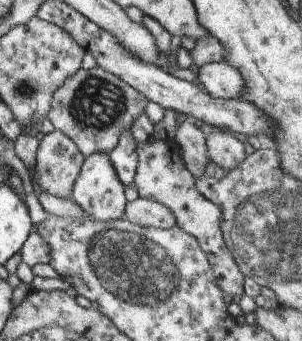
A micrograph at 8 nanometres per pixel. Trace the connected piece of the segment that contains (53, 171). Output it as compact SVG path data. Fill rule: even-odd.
M53 129L52 132L44 134L38 142L38 149L35 151L35 162L30 168L30 183L35 193L45 193L56 197L69 196L72 194L72 186L78 178L80 166L84 161L81 151L75 143L67 138L65 133Z

